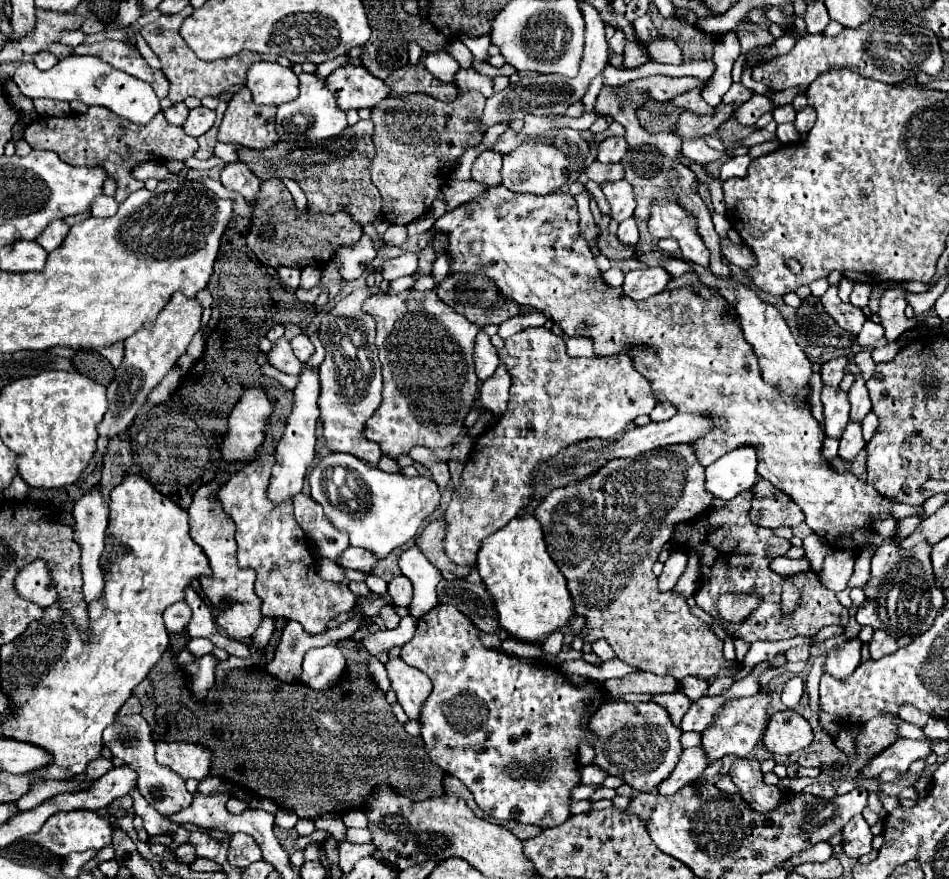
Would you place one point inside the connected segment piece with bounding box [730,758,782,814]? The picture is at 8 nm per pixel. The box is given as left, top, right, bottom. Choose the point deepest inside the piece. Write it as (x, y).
(746, 774)

